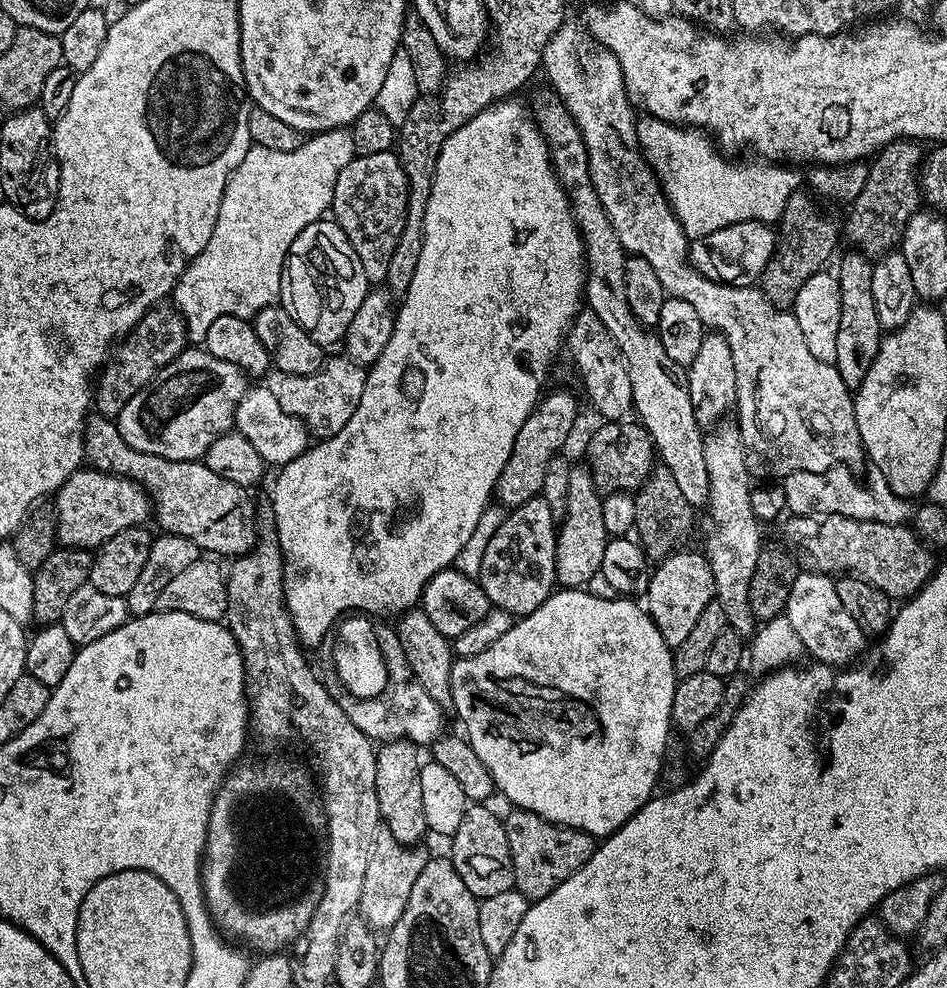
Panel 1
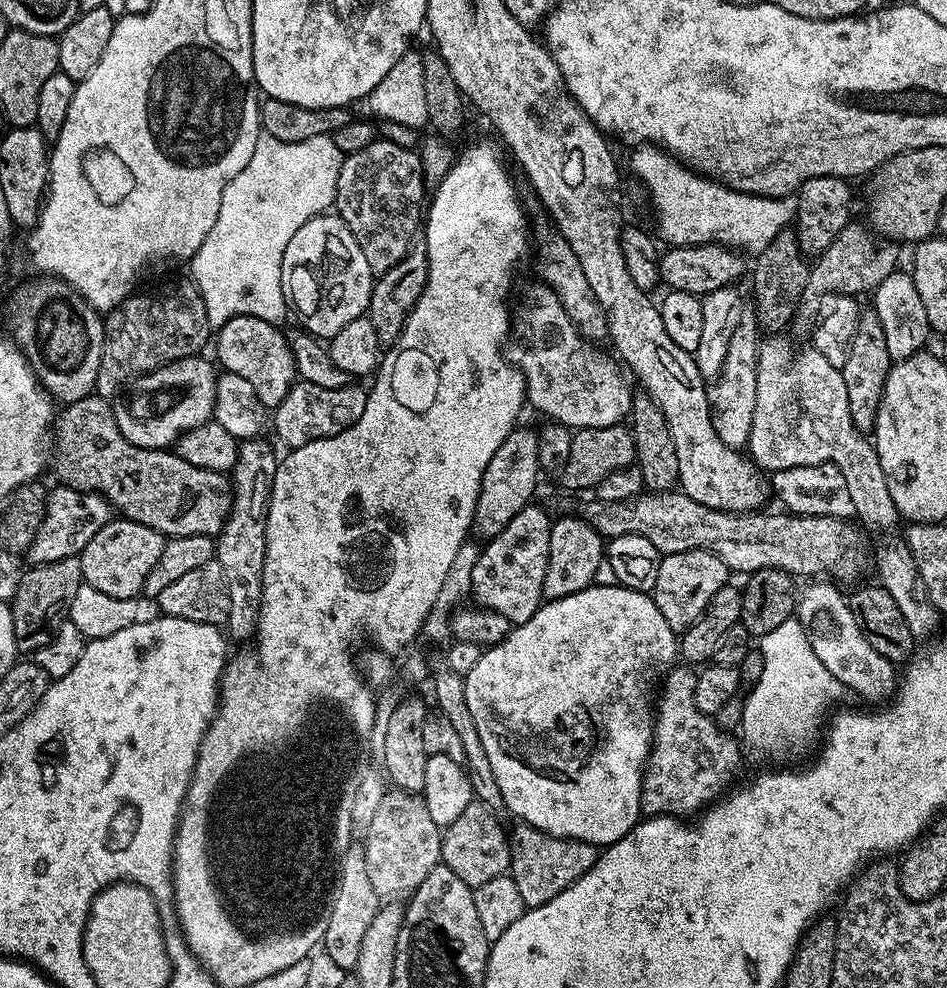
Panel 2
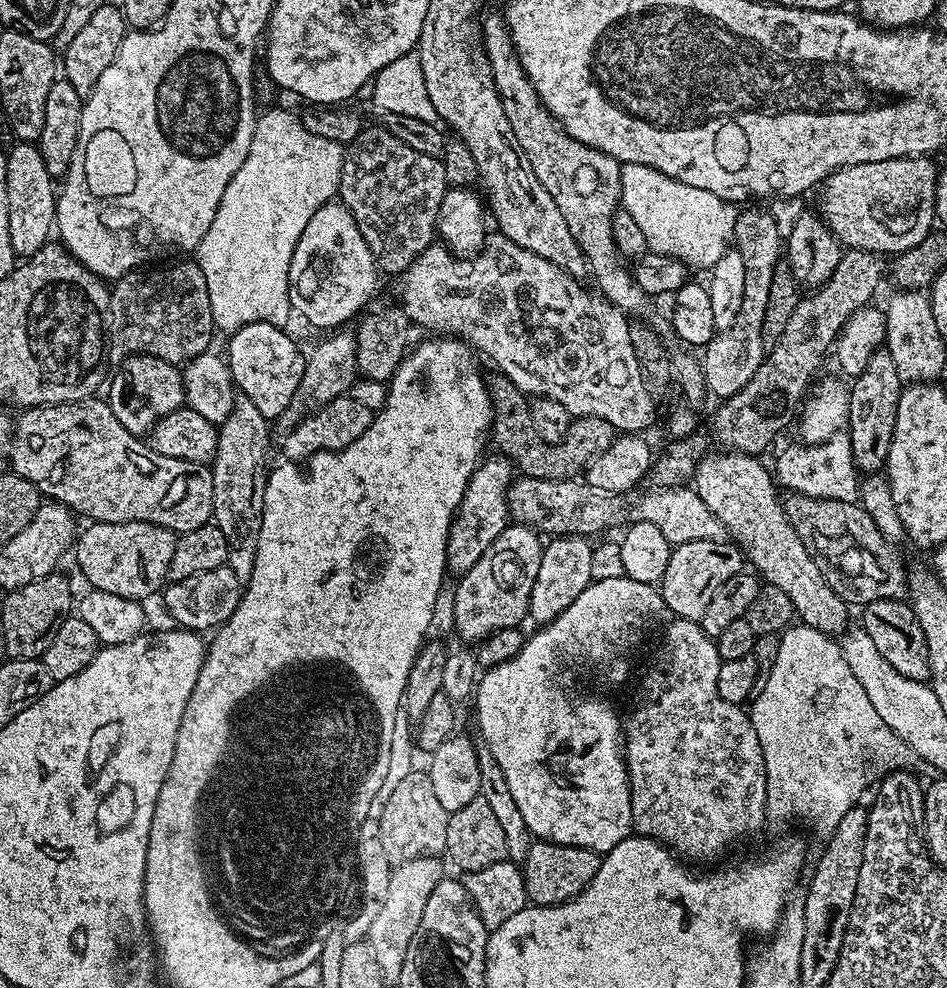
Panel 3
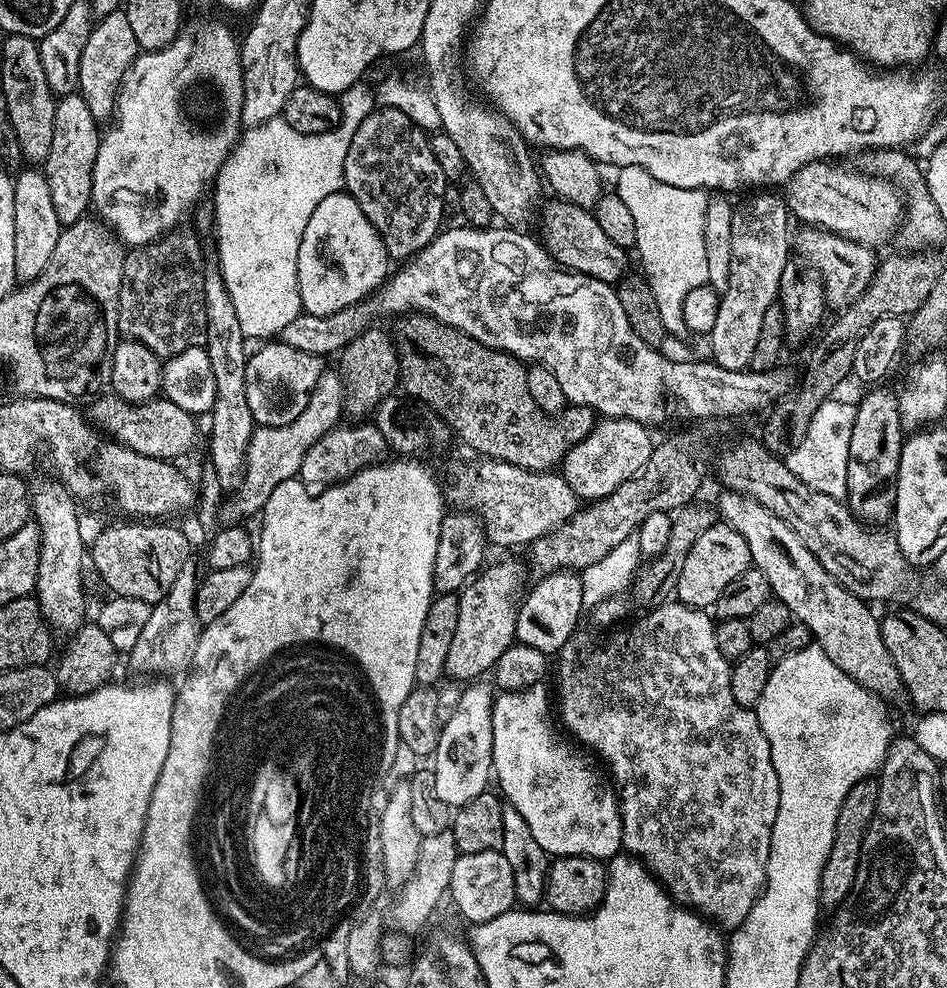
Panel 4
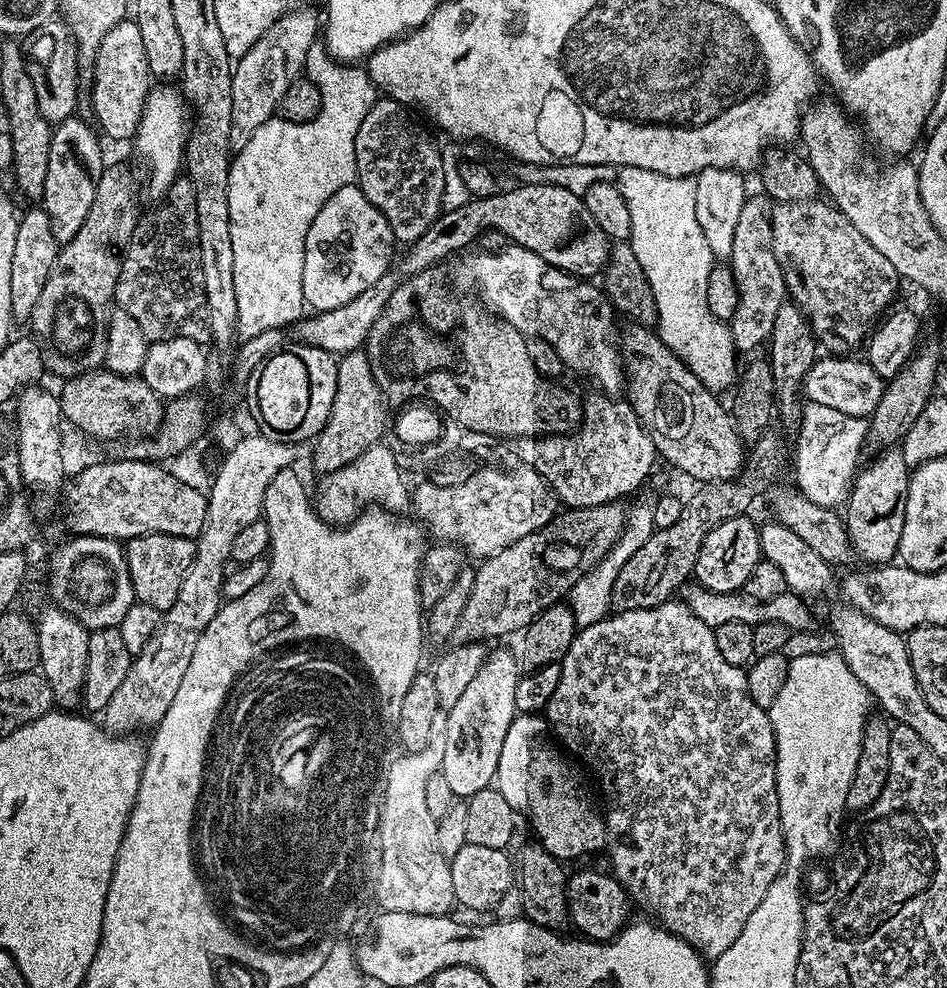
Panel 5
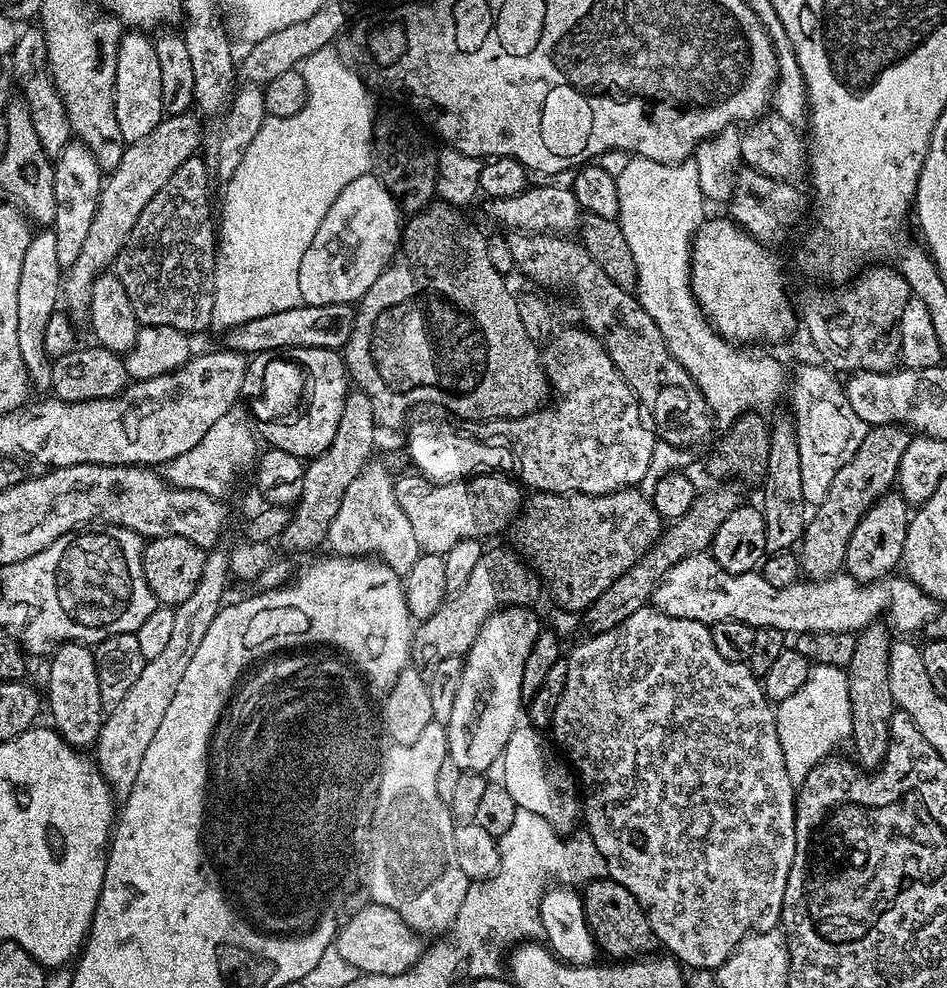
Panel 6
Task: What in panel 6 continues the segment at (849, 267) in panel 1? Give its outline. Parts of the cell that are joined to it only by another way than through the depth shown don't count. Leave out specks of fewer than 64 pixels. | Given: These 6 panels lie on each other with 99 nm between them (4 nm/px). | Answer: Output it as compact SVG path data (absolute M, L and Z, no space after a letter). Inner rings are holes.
M893 490L878 498L878 502L866 510L862 522L854 526L854 534L851 535L844 559L845 573L860 584L870 584L890 576L903 559L909 519L910 505L904 501L899 491Z

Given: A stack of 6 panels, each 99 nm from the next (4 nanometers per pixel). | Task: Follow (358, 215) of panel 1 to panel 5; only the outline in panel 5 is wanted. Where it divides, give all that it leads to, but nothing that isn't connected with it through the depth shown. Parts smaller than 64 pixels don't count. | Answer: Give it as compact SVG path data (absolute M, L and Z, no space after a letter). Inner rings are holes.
M382 96L374 100L370 110L362 120L362 125L358 128L355 139L355 164L356 164L356 182L358 187L366 194L368 201L374 203L375 208L382 213L390 224L391 232L396 240L402 244L409 244L426 232L430 225L436 221L443 209L444 190L445 190L445 155L441 154L439 146L432 138L431 134L416 120L418 119L405 105L398 103L388 97Z

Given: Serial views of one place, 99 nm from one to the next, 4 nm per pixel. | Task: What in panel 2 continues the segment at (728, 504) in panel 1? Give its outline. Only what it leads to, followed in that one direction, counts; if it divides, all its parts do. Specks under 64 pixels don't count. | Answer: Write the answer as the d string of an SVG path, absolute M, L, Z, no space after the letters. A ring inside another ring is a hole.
M746 312L741 316L738 327L734 330L719 376L707 389L714 432L724 445L737 450L743 449L748 443L750 426L753 424L754 406L757 405L759 341L760 329L755 313Z

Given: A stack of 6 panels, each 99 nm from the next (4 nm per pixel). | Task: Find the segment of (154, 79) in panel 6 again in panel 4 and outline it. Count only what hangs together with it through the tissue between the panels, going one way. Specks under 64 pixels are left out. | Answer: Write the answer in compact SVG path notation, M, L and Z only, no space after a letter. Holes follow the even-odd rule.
M122 10L101 16L93 23L92 33L90 38L86 38L86 46L82 49L78 66L78 91L86 106L90 106L90 114L94 114L98 122L113 119L120 85L124 83L124 75L130 70L140 51L134 38L134 29L130 27L130 22Z

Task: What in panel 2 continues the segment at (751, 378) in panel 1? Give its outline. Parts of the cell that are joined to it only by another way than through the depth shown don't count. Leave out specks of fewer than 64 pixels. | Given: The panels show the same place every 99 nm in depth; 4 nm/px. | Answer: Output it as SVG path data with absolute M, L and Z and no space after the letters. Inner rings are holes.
M768 334L759 341L759 352L757 354L757 405L754 406L753 424L750 426L748 443L746 445L747 455L753 464L765 473L771 474L778 470L786 470L787 468L797 468L802 463L800 456L800 448L804 448L808 444L808 440L812 440L812 456L811 459L817 464L834 464L836 469L846 478L846 486L850 490L850 502L854 502L854 510L856 511L855 519L869 533L872 532L888 532L896 523L901 523L902 517L899 510L894 506L894 498L890 498L890 486L886 486L886 474L882 474L882 462L876 453L876 445L865 433L858 431L854 426L854 422L850 418L850 398L846 398L846 382L844 381L843 371L834 366L830 366L830 362L826 362L826 358L822 358L822 354L818 354L814 350L808 352L795 352L792 344L787 340L784 334Z

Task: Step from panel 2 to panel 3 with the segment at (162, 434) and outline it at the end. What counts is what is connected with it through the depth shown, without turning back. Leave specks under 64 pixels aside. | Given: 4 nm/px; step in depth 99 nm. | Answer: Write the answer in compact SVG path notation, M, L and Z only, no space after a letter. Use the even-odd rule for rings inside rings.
M127 356L111 373L106 399L110 410L114 410L114 418L118 418L118 422L135 436L143 437L151 433L153 426L166 418L166 414L185 407L181 369L162 358Z

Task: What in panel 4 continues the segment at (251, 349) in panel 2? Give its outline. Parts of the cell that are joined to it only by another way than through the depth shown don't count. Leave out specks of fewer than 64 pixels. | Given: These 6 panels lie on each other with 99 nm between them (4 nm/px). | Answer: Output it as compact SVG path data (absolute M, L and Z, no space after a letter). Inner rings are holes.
M272 342L267 346L257 348L260 349L249 355L248 365L246 366L246 399L250 401L250 414L254 414L257 425L266 428L286 426L308 405L310 394L314 390L316 380L322 371L321 357L302 354L302 350L294 350L279 342Z

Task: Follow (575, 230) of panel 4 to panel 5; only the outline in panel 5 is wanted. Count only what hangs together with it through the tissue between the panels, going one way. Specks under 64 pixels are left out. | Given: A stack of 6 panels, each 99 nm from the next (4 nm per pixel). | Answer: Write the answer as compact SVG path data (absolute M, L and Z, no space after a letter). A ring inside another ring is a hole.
M524 184L521 188L512 188L509 192L498 190L492 196L481 196L470 198L466 206L458 206L458 210L441 211L436 221L412 243L409 243L404 253L397 255L392 261L392 265L374 282L374 286L369 286L367 290L362 290L358 298L350 298L350 302L345 302L343 306L334 306L334 310L325 312L313 311L296 321L294 331L301 345L309 348L321 348L332 353L339 358L346 352L359 352L368 343L368 334L374 322L377 321L378 314L386 306L394 294L394 290L400 288L404 281L412 276L431 269L432 264L439 260L444 260L447 256L452 256L455 252L463 253L467 244L475 245L480 235L484 231L501 231L505 237L514 244L538 254L550 266L554 266L563 272L569 272L572 276L581 278L596 278L603 273L605 265L608 263L610 239L599 229L598 223L590 216L589 210L584 205L583 199L579 195L572 193L570 189L563 188L560 184Z

